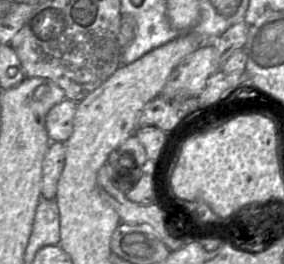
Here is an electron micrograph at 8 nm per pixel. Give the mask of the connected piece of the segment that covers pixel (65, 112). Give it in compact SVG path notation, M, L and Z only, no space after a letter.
M64 99L49 110L45 126L51 142L66 142L69 139L76 109L76 102Z

